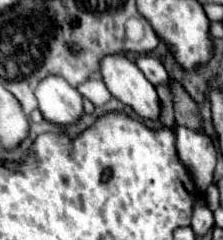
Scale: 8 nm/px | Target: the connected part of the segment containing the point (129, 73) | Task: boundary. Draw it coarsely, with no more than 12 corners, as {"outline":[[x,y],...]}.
{"outline":[[107,55],[111,95],[141,119],[161,119],[157,89],[135,63]]}

